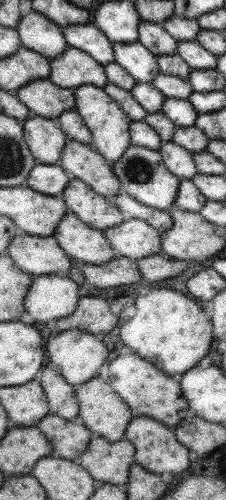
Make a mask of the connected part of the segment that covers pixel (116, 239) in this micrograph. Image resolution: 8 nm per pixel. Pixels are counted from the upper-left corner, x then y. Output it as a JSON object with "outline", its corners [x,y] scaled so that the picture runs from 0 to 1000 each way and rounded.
{"outline":[[[544,440],[513,452],[465,456],[451,466],[513,516],[549,514],[602,524],[646,512],[712,506],[708,464],[637,440]]]}

